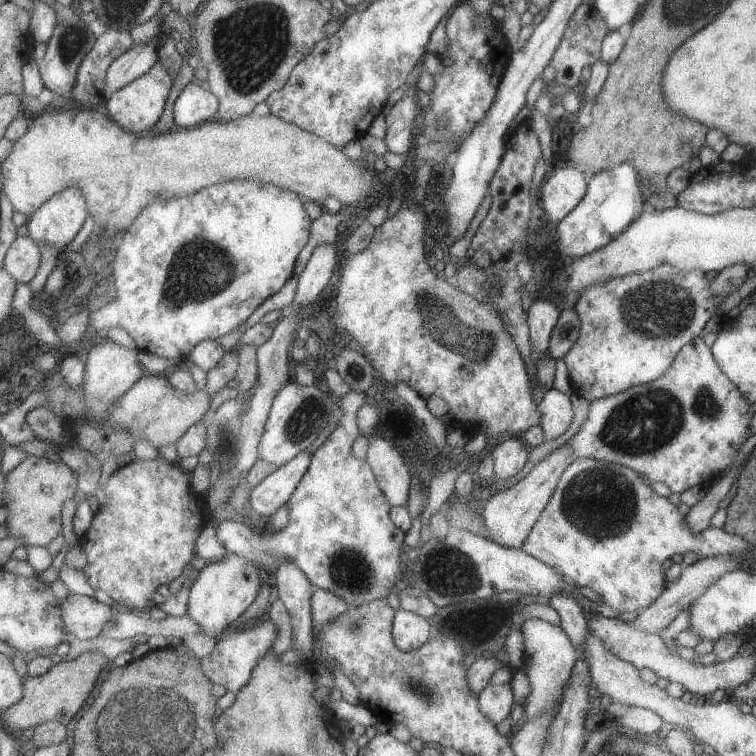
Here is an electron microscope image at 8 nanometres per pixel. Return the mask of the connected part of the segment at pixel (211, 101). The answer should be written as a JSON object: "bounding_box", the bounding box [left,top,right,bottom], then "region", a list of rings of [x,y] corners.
{"bounding_box":[174,81,220,129],"region":[[[190,81],[174,102],[175,128],[190,129],[210,122],[219,113],[220,98],[205,84]]]}

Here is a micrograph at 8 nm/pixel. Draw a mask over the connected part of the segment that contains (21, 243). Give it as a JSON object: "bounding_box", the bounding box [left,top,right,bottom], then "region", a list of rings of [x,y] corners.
{"bounding_box":[5,237,42,283],"region":[[[17,237],[6,257],[5,269],[18,283],[30,283],[42,264],[42,250],[33,237]]]}

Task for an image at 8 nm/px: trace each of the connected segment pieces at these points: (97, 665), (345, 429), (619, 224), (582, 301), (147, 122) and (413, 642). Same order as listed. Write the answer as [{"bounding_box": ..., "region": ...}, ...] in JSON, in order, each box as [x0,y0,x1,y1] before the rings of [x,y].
[{"bounding_box":[1,650,112,733],"region":[[[88,650],[79,654],[77,658],[63,660],[41,676],[27,677],[25,681],[25,698],[19,704],[11,706],[9,710],[1,712],[5,726],[13,733],[22,733],[23,730],[38,727],[49,721],[61,721],[63,724],[69,724],[77,712],[85,706],[87,698],[91,696],[99,674],[108,662],[112,662],[105,654],[98,650]]]},{"bounding_box":[217,392,407,608],"region":[[[345,392],[338,402],[342,416],[336,429],[312,454],[311,466],[287,504],[291,510],[289,526],[275,532],[225,520],[219,523],[217,536],[229,552],[249,558],[263,573],[293,560],[315,588],[329,590],[348,608],[357,608],[386,597],[407,563],[401,550],[404,532],[392,522],[391,504],[380,489],[372,467],[366,460],[358,459],[351,449],[360,435],[356,413],[365,404],[365,394]]]},{"bounding_box":[551,163,646,258],"region":[[[617,163],[617,166],[593,172],[581,202],[578,202],[577,206],[555,225],[551,243],[556,245],[561,258],[565,256],[576,258],[591,254],[593,250],[601,248],[617,234],[621,234],[644,208],[646,206],[639,192],[637,172],[630,163]]]},{"bounding_box":[562,264,718,402],"region":[[[669,264],[613,278],[609,282],[603,282],[601,286],[587,286],[581,294],[578,294],[573,309],[579,318],[579,334],[562,359],[568,370],[572,392],[588,402],[659,378],[659,375],[671,366],[681,346],[690,342],[692,338],[699,337],[705,322],[711,316],[718,314],[717,304],[711,296],[709,283],[703,272],[699,270],[683,272]]]},{"bounding_box":[103,62,175,134],"region":[[[159,62],[145,76],[141,76],[131,84],[114,92],[111,98],[108,98],[108,104],[103,110],[125,129],[136,134],[141,132],[148,133],[161,120],[161,116],[163,116],[163,112],[167,108],[167,98],[169,98],[169,92],[173,88],[173,84],[175,84],[175,74],[170,73]]]},{"bounding_box":[393,610,431,652],"region":[[[397,610],[396,620],[393,621],[393,638],[401,652],[421,648],[431,635],[429,624],[425,618],[412,612]]]}]

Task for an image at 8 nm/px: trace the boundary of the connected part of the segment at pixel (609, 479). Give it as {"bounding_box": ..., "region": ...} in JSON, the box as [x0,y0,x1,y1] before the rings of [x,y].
{"bounding_box":[521,458,749,617],"region":[[[577,458],[559,476],[549,502],[545,503],[539,518],[533,523],[521,549],[525,554],[558,571],[574,586],[588,586],[593,592],[597,592],[601,596],[601,603],[611,610],[630,617],[637,610],[648,607],[661,594],[665,587],[661,564],[666,558],[671,558],[673,554],[683,555],[685,552],[693,552],[698,558],[717,554],[743,556],[749,546],[743,538],[711,525],[700,533],[689,530],[685,516],[678,512],[677,506],[667,497],[656,494],[637,472],[611,462]]]}

